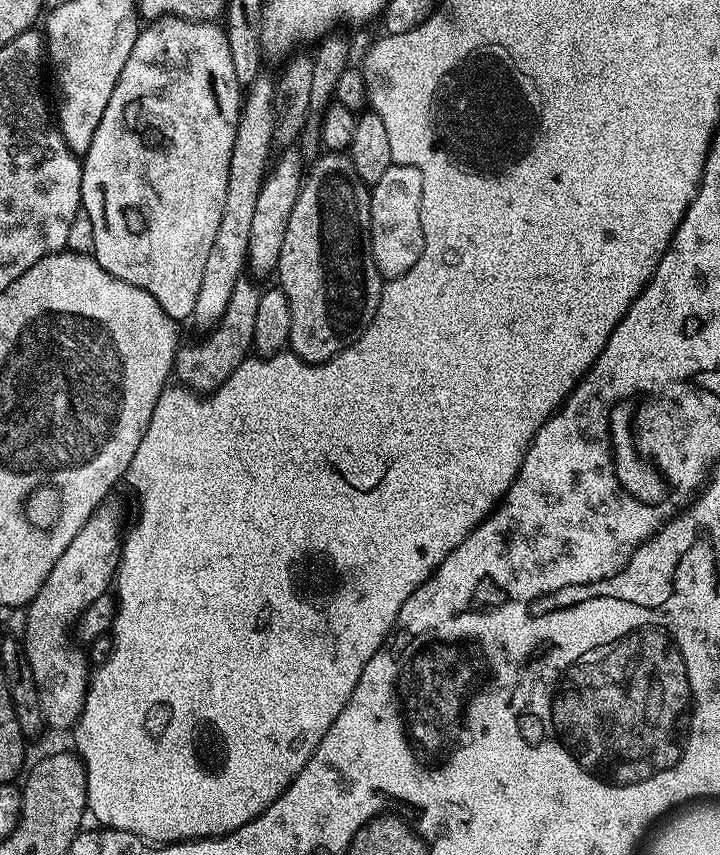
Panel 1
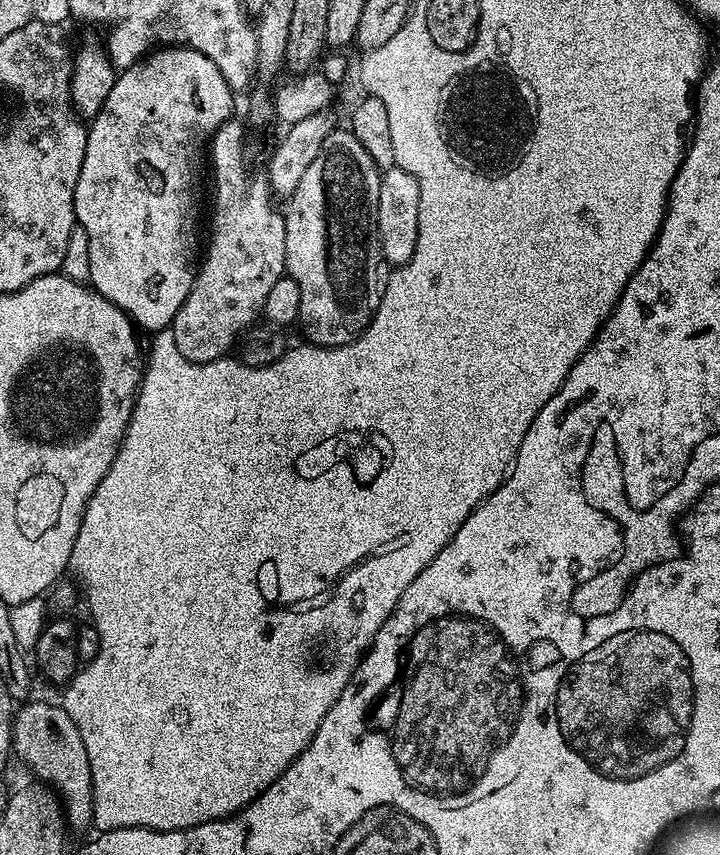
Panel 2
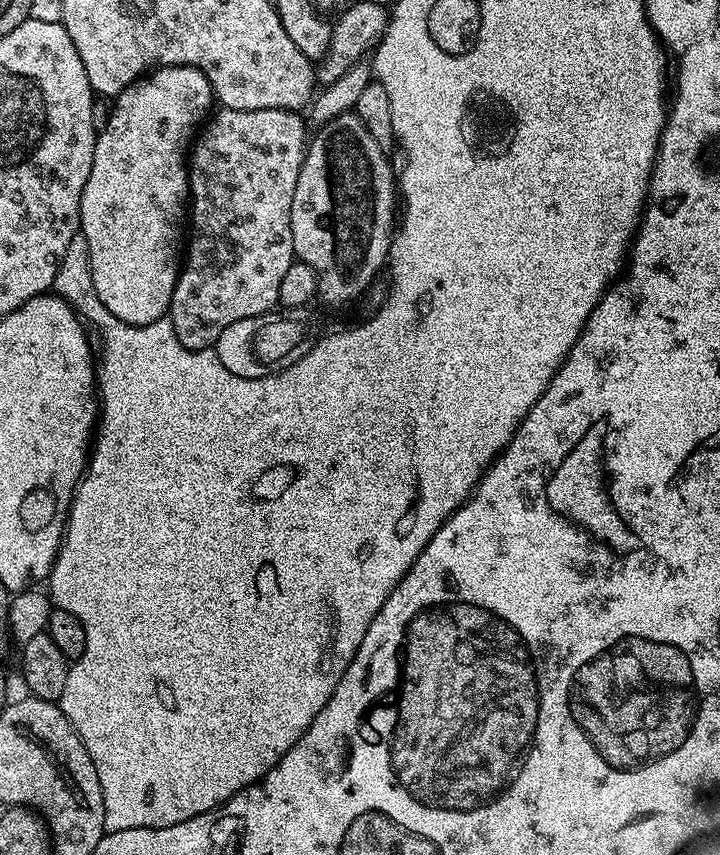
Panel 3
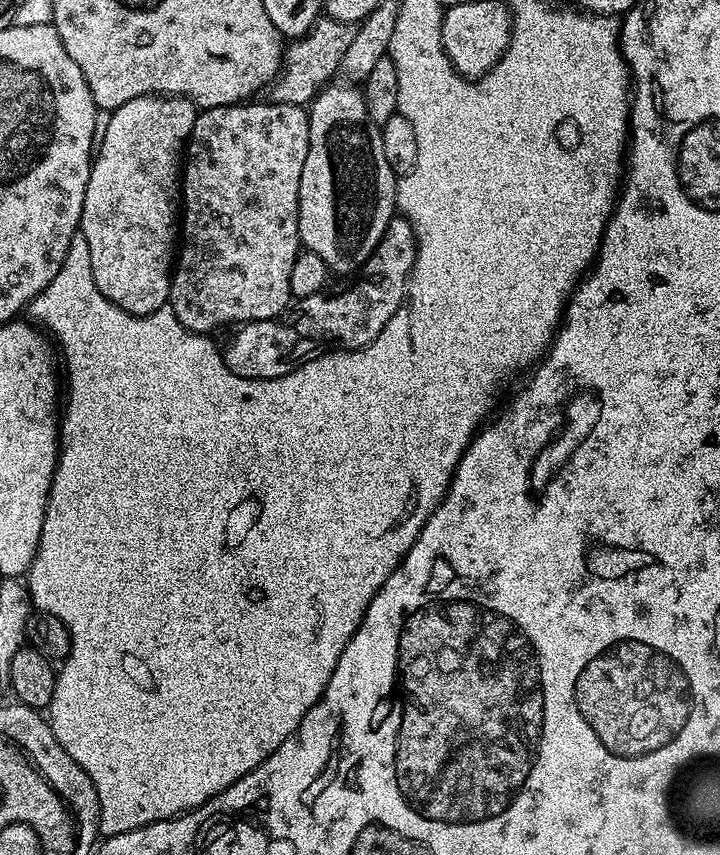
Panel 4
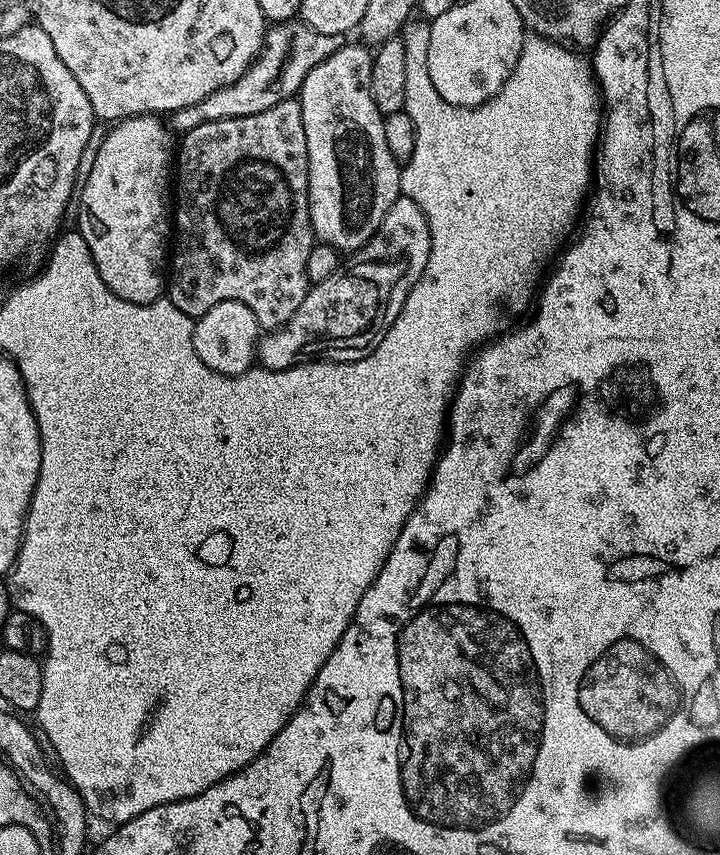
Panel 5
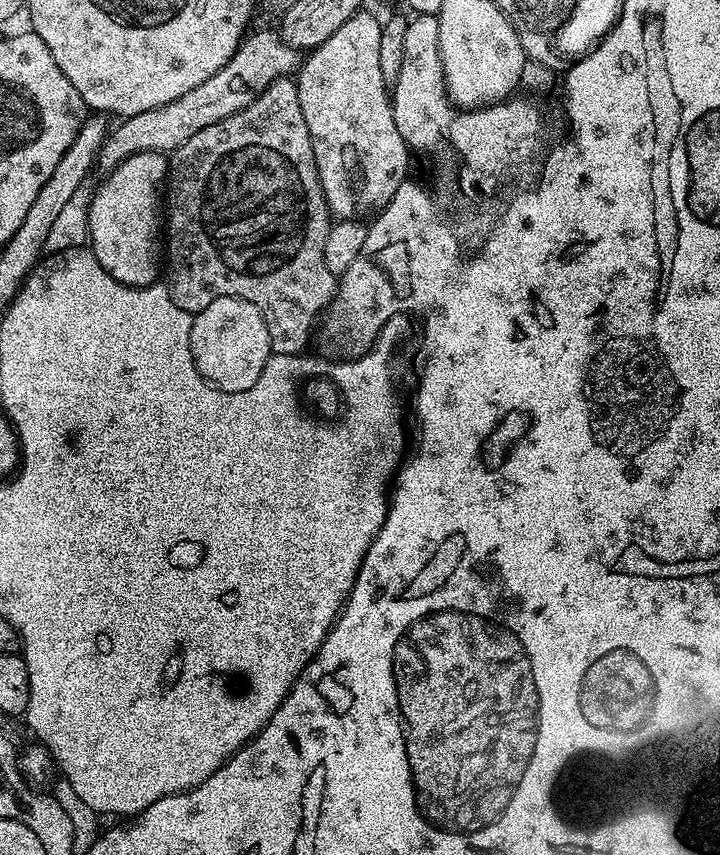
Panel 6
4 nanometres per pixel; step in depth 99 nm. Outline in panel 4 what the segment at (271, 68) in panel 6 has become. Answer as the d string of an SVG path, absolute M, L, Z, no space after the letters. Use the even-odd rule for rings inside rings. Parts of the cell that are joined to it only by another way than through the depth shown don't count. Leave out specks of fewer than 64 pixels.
M321 18L305 36L293 39L285 47L280 75L270 85L271 103L311 105L312 99L320 93L322 88L333 83L334 77L339 73L342 57L346 55L350 42L354 42L356 29L355 24Z

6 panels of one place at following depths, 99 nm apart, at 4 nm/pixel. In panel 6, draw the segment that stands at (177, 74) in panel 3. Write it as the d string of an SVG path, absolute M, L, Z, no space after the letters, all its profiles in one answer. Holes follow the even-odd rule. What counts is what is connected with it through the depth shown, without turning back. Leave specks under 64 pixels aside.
M163 152L134 154L107 173L92 193L88 211L90 251L110 278L131 288L157 283L156 271L162 268L162 185L168 179L168 161Z

